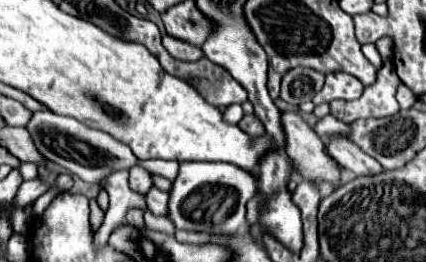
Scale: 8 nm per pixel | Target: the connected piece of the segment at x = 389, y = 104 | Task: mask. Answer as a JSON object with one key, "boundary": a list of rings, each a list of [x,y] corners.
{"boundary":[[[386,61],[378,71],[376,83],[366,87],[360,99],[330,101],[330,113],[344,123],[352,123],[356,119],[368,119],[368,117],[390,117],[400,109],[396,101],[396,89],[400,83],[402,81],[396,75],[392,61]]]}

